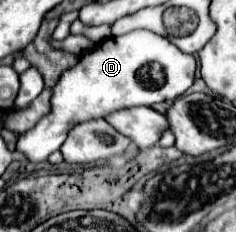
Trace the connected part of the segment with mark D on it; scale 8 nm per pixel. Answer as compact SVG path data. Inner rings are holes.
M130 31L120 37L104 39L72 69L64 71L52 91L50 113L44 115L30 131L18 137L18 151L26 153L32 163L46 161L50 153L58 151L72 127L82 121L100 119L112 111L128 107L152 107L154 103L174 101L194 83L196 61L182 53L174 43L152 31ZM148 65L148 71L142 67ZM158 75L158 77L156 77Z

